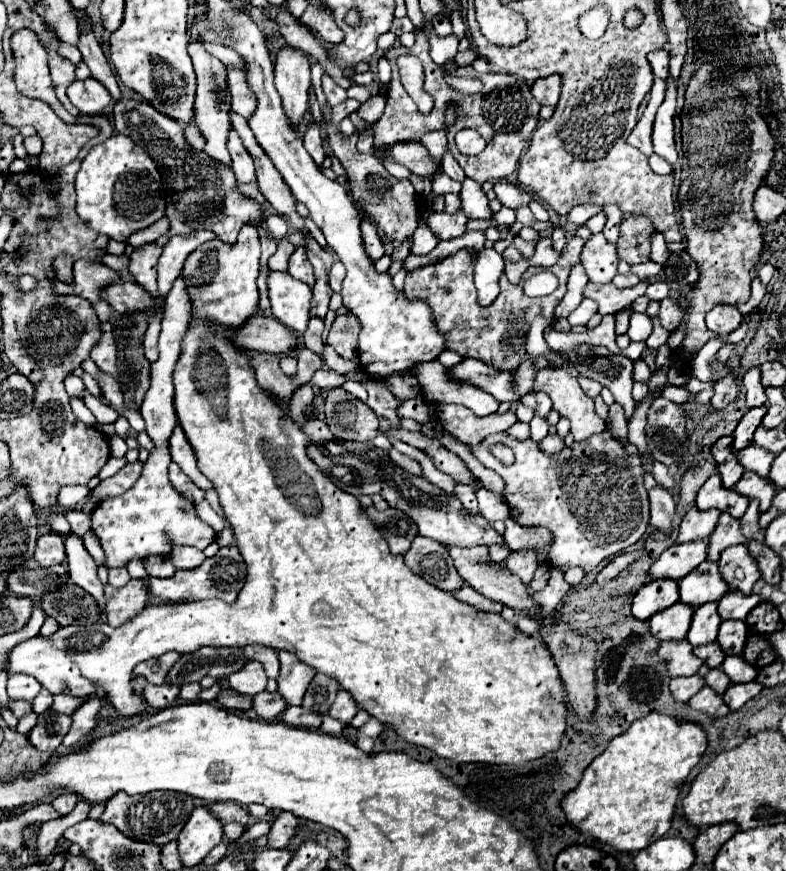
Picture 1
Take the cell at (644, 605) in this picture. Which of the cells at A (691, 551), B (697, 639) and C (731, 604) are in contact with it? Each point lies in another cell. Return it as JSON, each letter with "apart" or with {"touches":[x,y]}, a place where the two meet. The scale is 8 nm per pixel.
{"A":{"touches":[664,578]},"B":"apart","C":"apart"}

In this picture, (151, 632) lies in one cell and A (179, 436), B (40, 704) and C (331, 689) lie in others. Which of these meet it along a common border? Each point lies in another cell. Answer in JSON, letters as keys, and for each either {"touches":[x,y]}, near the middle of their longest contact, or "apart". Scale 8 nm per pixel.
{"A":{"touches":[196,456]},"B":{"touches":[48,691]},"C":{"touches":[330,676]}}

